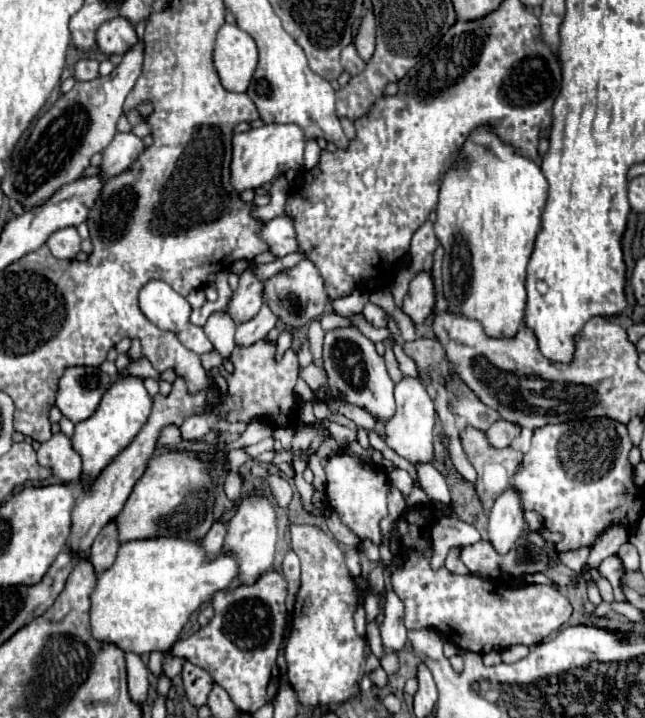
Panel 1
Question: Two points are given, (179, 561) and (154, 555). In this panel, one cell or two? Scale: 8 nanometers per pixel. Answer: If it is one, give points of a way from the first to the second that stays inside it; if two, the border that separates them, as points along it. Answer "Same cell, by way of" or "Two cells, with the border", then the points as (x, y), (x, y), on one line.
Same cell, by way of (167, 558)

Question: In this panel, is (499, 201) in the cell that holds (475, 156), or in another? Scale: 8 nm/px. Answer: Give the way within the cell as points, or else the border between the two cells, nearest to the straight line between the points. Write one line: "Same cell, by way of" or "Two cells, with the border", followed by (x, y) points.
Same cell, by way of (491, 169)

